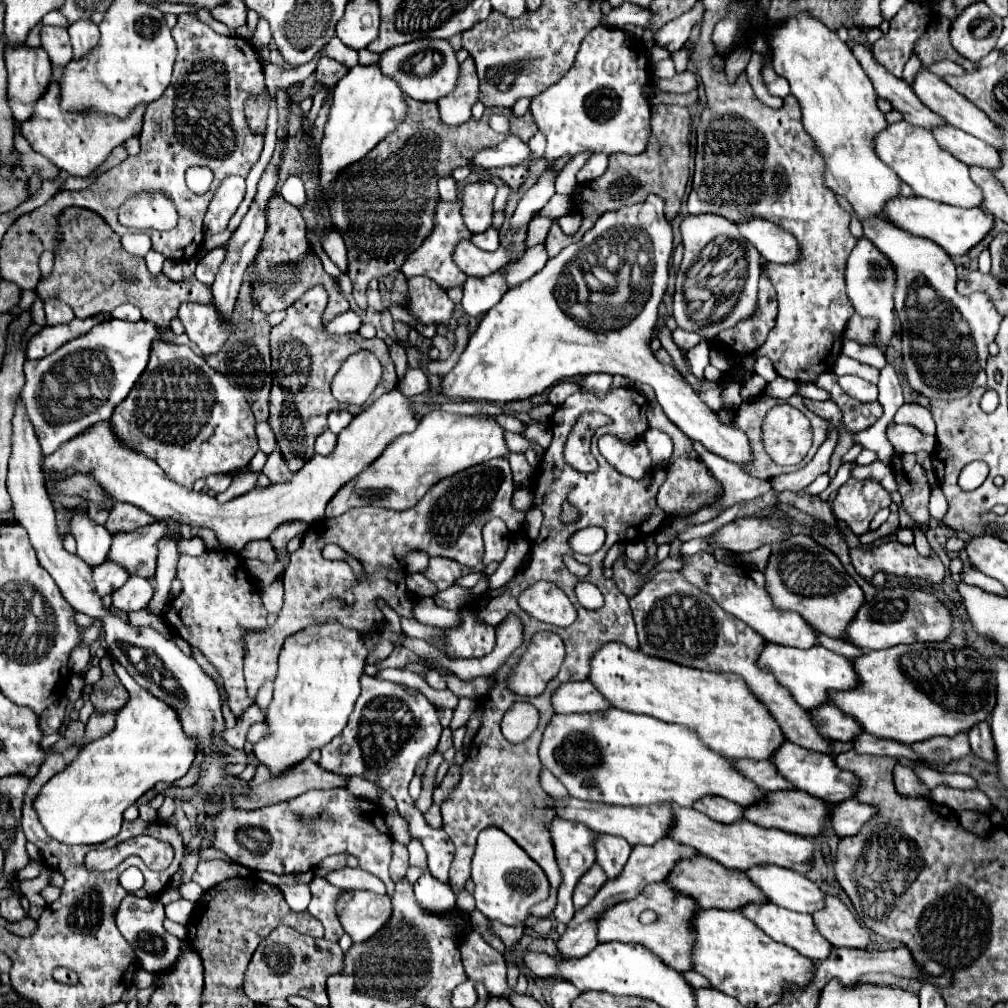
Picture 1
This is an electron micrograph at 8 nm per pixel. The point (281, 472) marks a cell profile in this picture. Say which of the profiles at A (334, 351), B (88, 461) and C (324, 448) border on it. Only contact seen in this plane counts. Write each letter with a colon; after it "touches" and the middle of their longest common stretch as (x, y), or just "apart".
A: touches (284, 460)
B: touches (282, 482)
C: apart

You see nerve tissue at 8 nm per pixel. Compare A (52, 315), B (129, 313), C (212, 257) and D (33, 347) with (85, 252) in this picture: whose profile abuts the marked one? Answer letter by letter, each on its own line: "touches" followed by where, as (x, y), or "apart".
A: touches (64, 303)
B: touches (131, 304)
C: touches (201, 281)
D: touches (84, 318)

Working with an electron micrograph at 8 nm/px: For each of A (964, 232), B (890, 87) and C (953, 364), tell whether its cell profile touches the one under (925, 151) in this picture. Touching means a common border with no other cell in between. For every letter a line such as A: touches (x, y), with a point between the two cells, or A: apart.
A: touches (947, 203)
B: touches (916, 126)
C: touches (881, 159)

